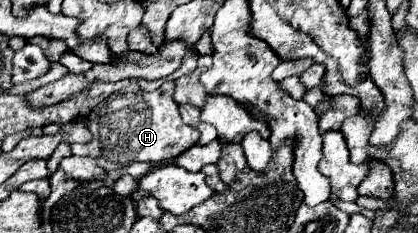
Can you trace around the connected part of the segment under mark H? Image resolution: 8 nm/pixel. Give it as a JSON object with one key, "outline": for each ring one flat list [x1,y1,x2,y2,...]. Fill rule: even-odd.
{"outline":[[165,82,155,92,145,92,137,84,125,86,121,92,109,96,105,102,101,102,95,110,89,114,89,142,75,142,71,144,71,152,75,156,93,156,97,158,99,166,105,166,105,170,121,170,131,162,163,162,163,160,175,160,179,154,189,150,199,140,199,132,191,126,187,126,177,110,177,104,173,102,173,90,175,82]]}

